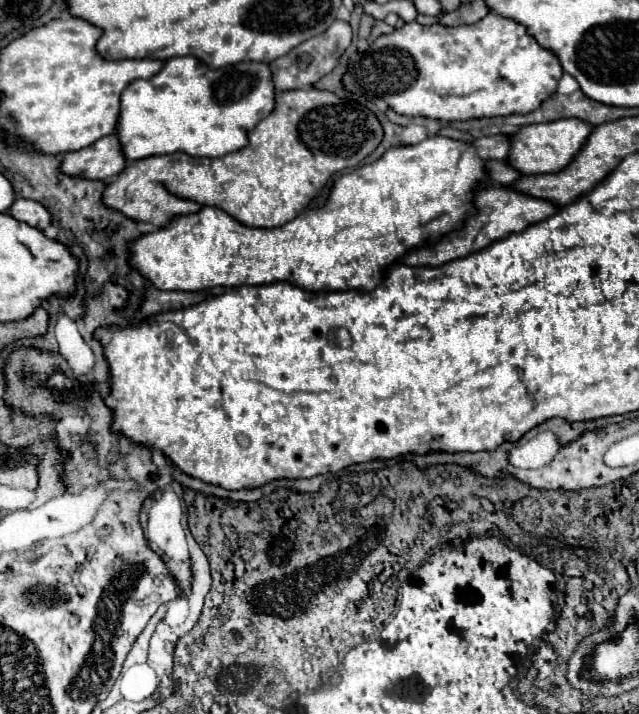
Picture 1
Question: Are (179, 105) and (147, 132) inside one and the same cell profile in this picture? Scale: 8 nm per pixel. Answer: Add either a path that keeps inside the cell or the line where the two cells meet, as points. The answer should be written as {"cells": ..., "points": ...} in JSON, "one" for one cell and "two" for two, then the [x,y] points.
{"cells":"one","points":[[155,119]]}

